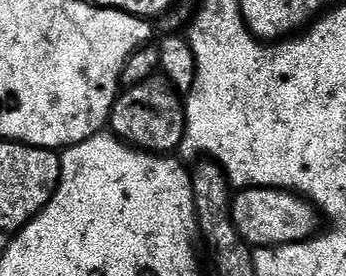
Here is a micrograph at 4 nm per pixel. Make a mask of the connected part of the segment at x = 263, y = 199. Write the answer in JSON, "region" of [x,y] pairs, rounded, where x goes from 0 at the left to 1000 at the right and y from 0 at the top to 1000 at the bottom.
{"region":[[[694,685],[668,717],[673,808],[697,866],[740,906],[896,873],[928,830],[928,775],[884,714],[832,685]]]}

